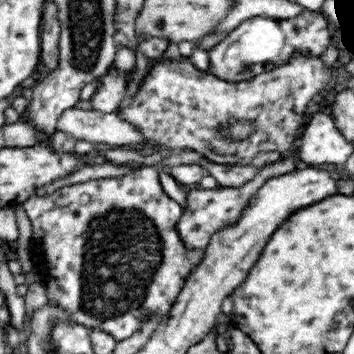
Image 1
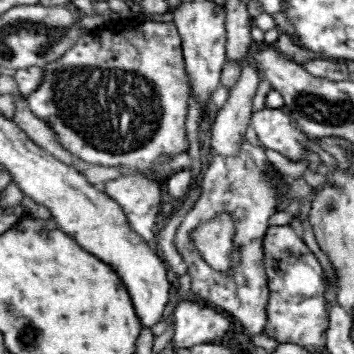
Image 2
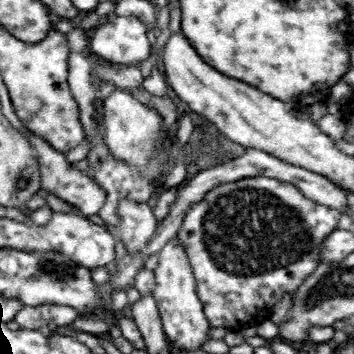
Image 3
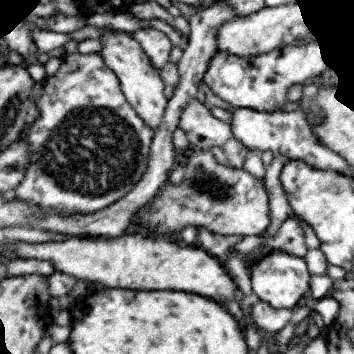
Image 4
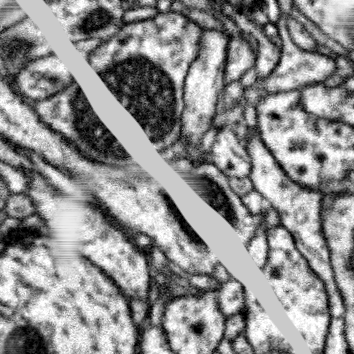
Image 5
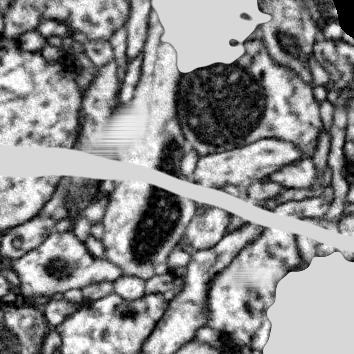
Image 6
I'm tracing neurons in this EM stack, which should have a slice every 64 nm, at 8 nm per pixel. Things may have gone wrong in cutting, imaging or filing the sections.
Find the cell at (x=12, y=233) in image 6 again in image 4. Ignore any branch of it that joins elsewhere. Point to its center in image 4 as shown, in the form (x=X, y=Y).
(x=271, y=320)

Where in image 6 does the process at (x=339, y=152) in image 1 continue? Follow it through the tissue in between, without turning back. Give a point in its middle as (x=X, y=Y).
(x=62, y=265)

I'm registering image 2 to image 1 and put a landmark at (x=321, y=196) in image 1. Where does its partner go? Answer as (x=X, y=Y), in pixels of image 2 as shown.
(x=138, y=317)

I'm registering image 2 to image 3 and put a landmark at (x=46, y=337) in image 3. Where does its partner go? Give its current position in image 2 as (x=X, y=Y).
(x=339, y=48)

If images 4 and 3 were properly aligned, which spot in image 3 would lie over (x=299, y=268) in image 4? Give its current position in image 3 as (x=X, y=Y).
(x=99, y=45)

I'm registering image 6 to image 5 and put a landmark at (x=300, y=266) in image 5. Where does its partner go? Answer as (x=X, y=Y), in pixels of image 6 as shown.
(x=140, y=331)

